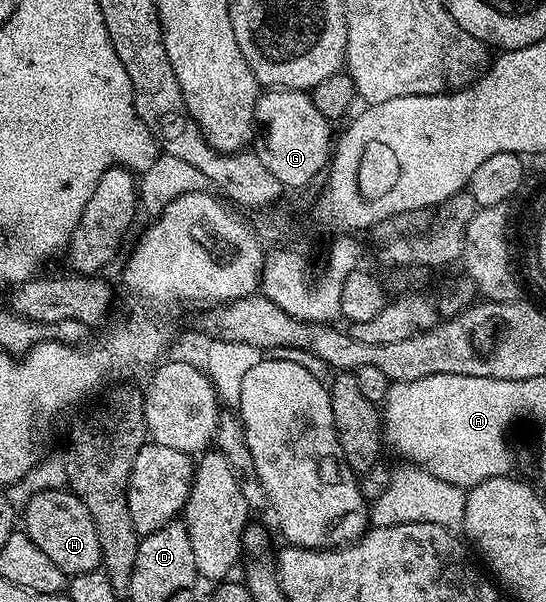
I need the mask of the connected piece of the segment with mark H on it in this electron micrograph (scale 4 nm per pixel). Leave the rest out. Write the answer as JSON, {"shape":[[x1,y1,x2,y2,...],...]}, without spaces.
{"shape":[[48,488,34,492,23,506,23,512,23,531,35,542,35,546,39,546,39,550,43,550,43,554,47,554,47,558,51,558,51,562,55,562,55,566,59,566,59,570,65,572,66,577,96,572,101,568,99,530,95,530,91,510,83,506,72,490]]}

